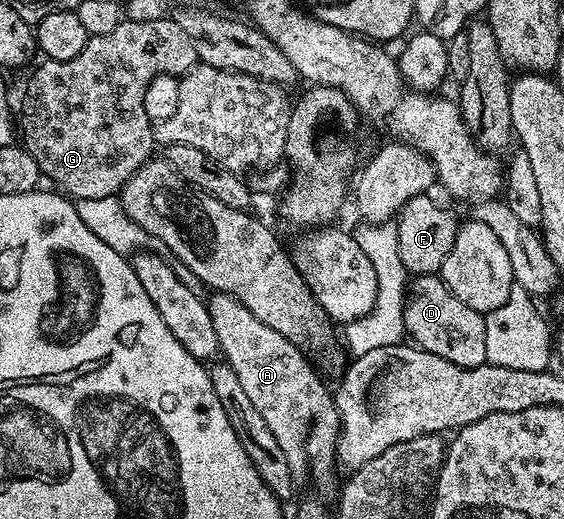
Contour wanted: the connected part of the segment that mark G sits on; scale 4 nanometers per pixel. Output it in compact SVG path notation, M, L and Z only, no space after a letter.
M165 17L158 21L130 21L125 18L117 27L110 29L110 33L102 33L89 38L86 49L78 53L78 57L70 57L70 61L54 61L53 59L44 59L35 64L36 72L28 79L28 88L24 91L24 104L18 107L24 116L19 116L18 127L22 132L22 146L24 150L31 151L32 156L38 161L40 174L45 180L53 179L55 186L63 194L71 197L73 200L78 199L97 199L98 197L110 197L111 195L119 196L124 190L126 181L134 177L137 170L143 167L145 163L153 158L154 140L152 137L151 119L146 117L146 85L154 81L154 77L159 75L174 75L182 77L186 72L192 70L198 63L198 49L194 49L194 41L190 41L190 36L178 25L175 18Z

